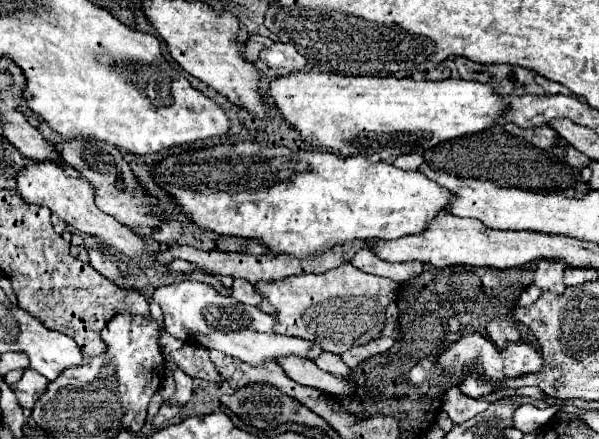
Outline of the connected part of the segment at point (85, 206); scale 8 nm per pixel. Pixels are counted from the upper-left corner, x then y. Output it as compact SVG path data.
M27 162L27 168L19 172L19 194L25 202L47 206L53 214L57 214L63 222L73 226L83 234L91 234L99 238L103 244L115 248L117 252L129 258L141 258L147 252L147 244L139 234L135 234L125 224L117 222L113 216L101 212L95 204L95 188L83 178L69 178L59 164L53 162Z

